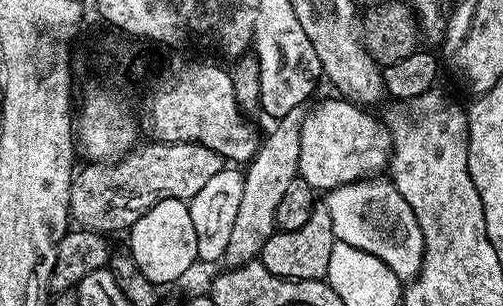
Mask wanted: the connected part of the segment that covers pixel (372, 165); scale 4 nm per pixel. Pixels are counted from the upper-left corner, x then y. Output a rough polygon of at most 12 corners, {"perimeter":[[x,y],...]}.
{"perimeter":[[352,99],[301,117],[297,175],[315,190],[389,167],[386,127]]}

